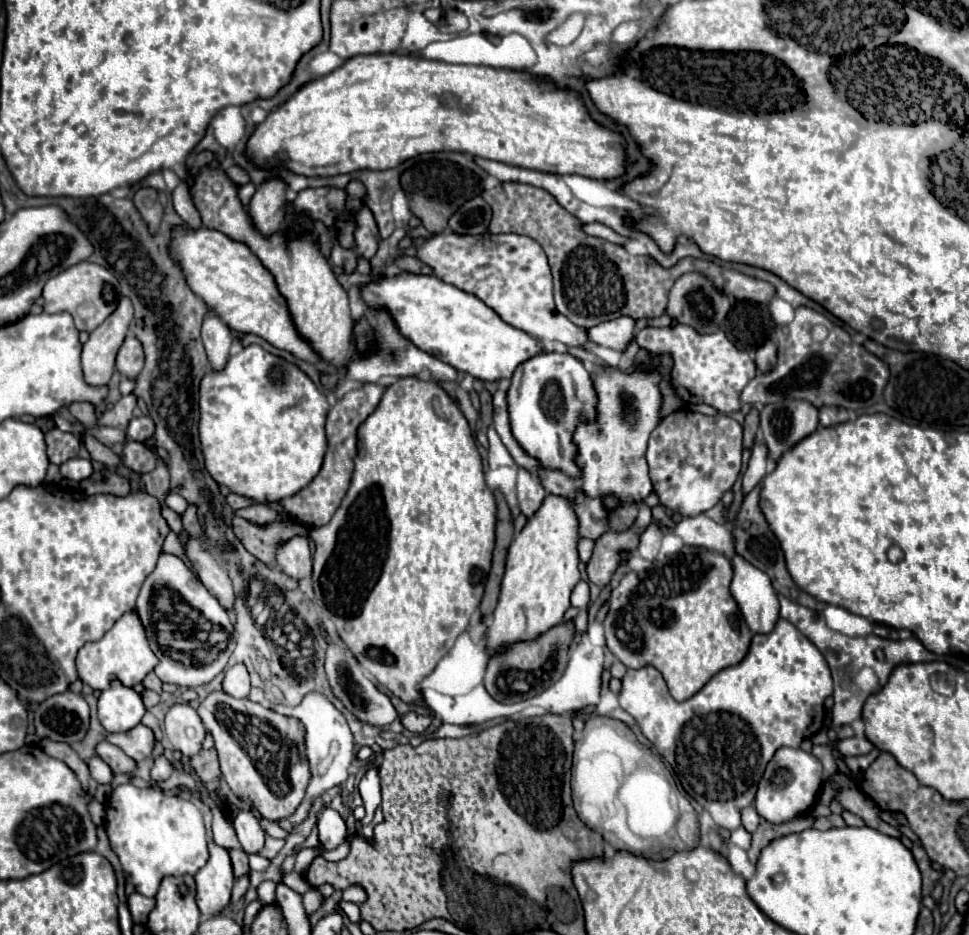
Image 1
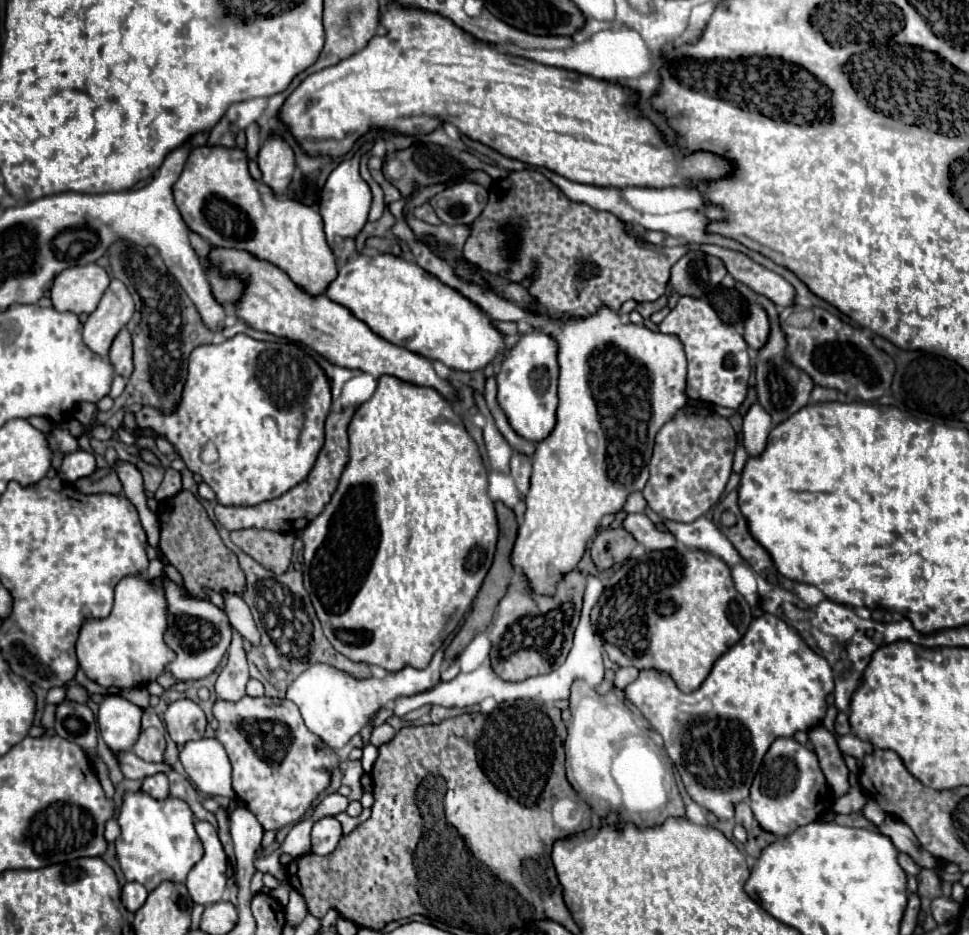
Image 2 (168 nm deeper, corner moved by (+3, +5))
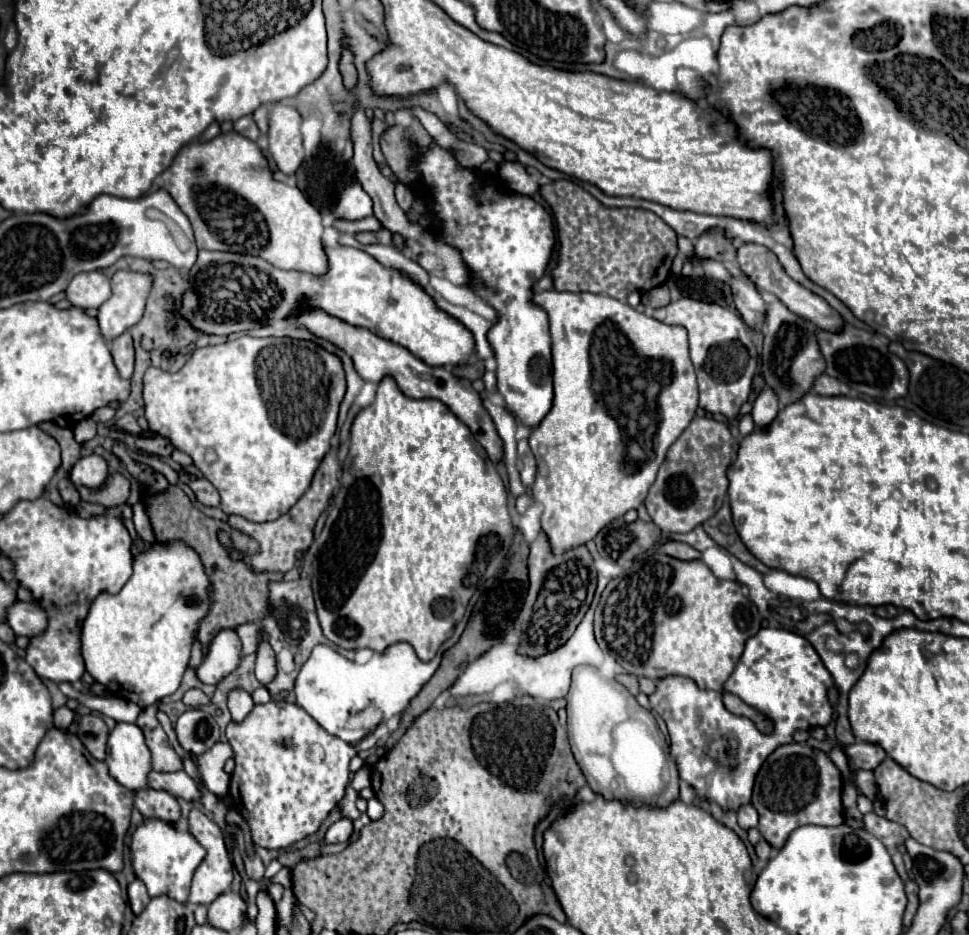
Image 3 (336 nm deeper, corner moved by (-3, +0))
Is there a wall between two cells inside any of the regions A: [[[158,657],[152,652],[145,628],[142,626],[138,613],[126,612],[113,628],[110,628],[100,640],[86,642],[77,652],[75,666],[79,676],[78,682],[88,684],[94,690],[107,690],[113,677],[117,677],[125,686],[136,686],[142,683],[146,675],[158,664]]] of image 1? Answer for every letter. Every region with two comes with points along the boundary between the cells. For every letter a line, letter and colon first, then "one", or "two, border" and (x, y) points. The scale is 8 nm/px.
A: one

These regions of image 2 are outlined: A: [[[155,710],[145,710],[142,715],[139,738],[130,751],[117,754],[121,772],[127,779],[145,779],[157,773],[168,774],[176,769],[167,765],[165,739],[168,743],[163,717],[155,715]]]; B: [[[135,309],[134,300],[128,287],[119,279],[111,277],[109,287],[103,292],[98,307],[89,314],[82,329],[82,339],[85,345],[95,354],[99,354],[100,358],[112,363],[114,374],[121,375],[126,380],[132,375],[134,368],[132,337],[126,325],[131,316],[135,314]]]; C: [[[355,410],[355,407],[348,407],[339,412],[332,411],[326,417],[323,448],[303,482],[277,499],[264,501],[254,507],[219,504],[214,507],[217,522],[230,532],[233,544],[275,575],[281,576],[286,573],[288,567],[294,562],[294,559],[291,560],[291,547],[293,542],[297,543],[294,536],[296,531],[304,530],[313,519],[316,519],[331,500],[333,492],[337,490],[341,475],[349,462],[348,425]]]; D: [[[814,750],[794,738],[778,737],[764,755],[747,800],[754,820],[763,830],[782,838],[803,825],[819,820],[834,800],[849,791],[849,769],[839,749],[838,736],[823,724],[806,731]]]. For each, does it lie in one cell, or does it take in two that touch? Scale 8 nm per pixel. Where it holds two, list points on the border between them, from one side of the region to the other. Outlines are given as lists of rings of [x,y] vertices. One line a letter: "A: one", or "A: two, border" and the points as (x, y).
A: two, border (132, 749), (138, 756), (149, 762), (165, 760)
B: two, border (125, 328), (123, 327), (112, 339), (108, 350), (108, 359)
C: two, border (229, 531), (238, 528), (264, 528), (293, 534)
D: two, border (814, 750), (824, 775), (834, 799)

